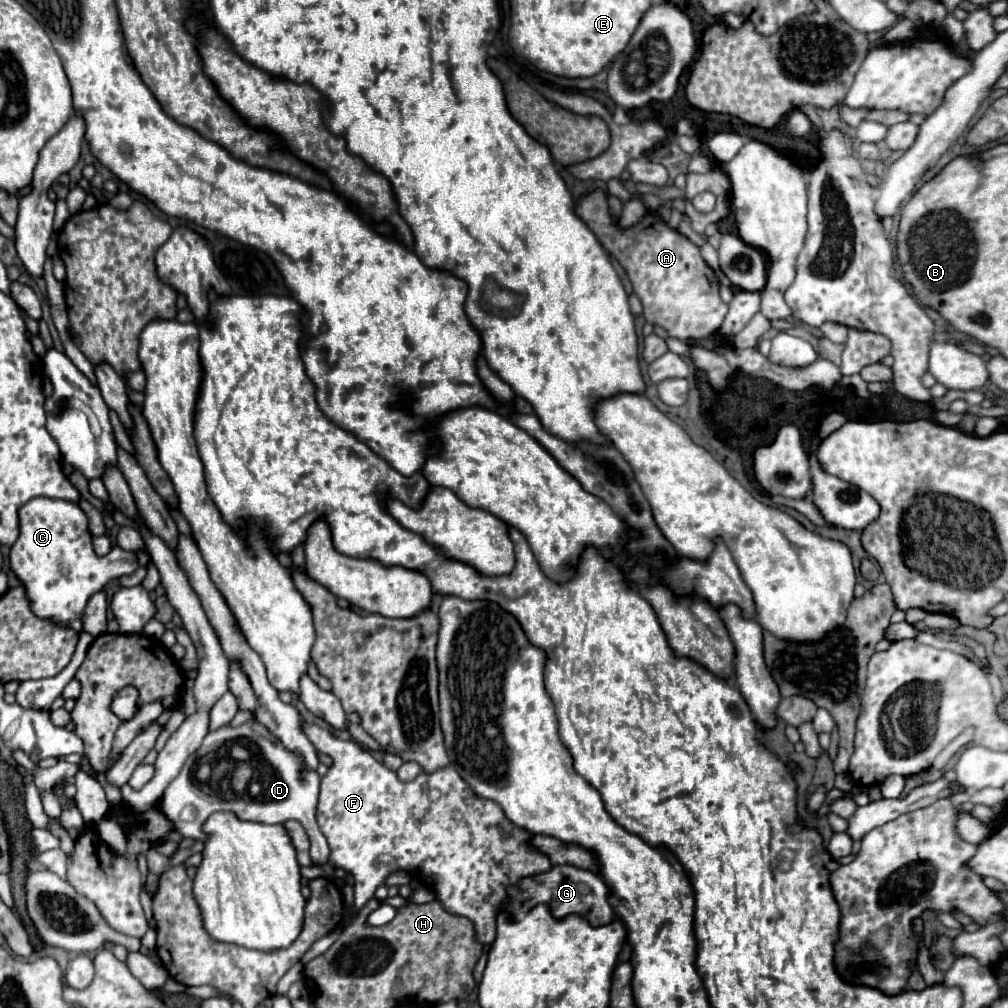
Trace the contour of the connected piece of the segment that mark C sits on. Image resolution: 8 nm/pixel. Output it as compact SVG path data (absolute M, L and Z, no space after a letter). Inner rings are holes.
M33 498L19 510L21 520L21 534L17 542L11 546L9 564L11 570L17 574L17 578L25 584L31 610L39 618L49 618L55 624L71 626L73 630L81 632L81 614L91 594L99 592L109 580L133 574L137 570L137 554L127 552L119 546L115 546L107 556L97 556L91 546L91 534L87 530L87 516L85 512L67 500L53 500L53 498Z

